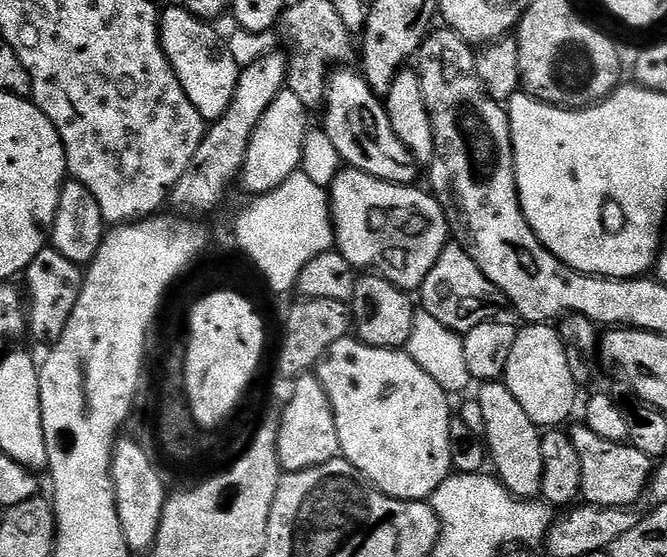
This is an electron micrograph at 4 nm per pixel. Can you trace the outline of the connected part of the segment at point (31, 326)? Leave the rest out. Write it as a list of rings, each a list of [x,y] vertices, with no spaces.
[[[46,246],[38,254],[34,254],[34,262],[22,274],[22,280],[28,283],[26,287],[26,332],[33,336],[40,344],[51,346],[62,338],[66,326],[70,322],[70,314],[74,314],[74,306],[78,306],[78,298],[84,289],[85,269],[79,264],[70,262],[63,254],[58,254],[58,250],[51,246]]]

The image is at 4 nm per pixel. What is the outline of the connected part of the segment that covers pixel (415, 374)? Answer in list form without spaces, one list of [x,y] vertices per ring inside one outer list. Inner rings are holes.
[[[346,335],[338,342],[334,342],[334,346],[330,346],[330,350],[326,350],[326,354],[314,369],[314,375],[322,382],[322,390],[326,390],[326,394],[330,398],[330,406],[334,410],[334,422],[338,426],[340,456],[343,459],[349,460],[360,475],[383,496],[399,500],[427,501],[436,493],[438,486],[442,486],[442,482],[448,479],[453,471],[450,458],[450,422],[454,419],[454,408],[448,405],[449,393],[445,392],[442,386],[438,386],[438,382],[434,382],[434,378],[430,378],[430,374],[426,374],[426,370],[422,370],[422,366],[418,366],[418,362],[414,362],[414,358],[409,356],[407,351],[399,348],[375,348],[369,344],[361,344],[351,335]]]

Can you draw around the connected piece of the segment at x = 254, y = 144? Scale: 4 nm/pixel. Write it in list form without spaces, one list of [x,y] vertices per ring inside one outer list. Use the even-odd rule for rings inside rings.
[[[287,90],[276,95],[274,102],[262,114],[258,126],[252,135],[250,150],[246,154],[246,162],[242,173],[242,185],[250,194],[261,194],[282,186],[291,175],[299,169],[302,162],[302,142],[310,130],[308,124],[309,109],[302,106],[293,92]]]

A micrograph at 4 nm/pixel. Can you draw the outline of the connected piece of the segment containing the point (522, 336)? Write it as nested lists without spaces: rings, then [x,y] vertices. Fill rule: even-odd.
[[[551,323],[546,324],[528,324],[521,327],[514,338],[514,350],[510,350],[510,362],[506,362],[502,382],[518,398],[522,410],[530,414],[530,418],[541,430],[552,430],[557,426],[564,426],[564,423],[572,416],[572,411],[577,411],[578,400],[576,404],[576,391],[578,385],[576,379],[572,376],[573,361],[570,359],[568,347],[562,342],[559,331]]]

